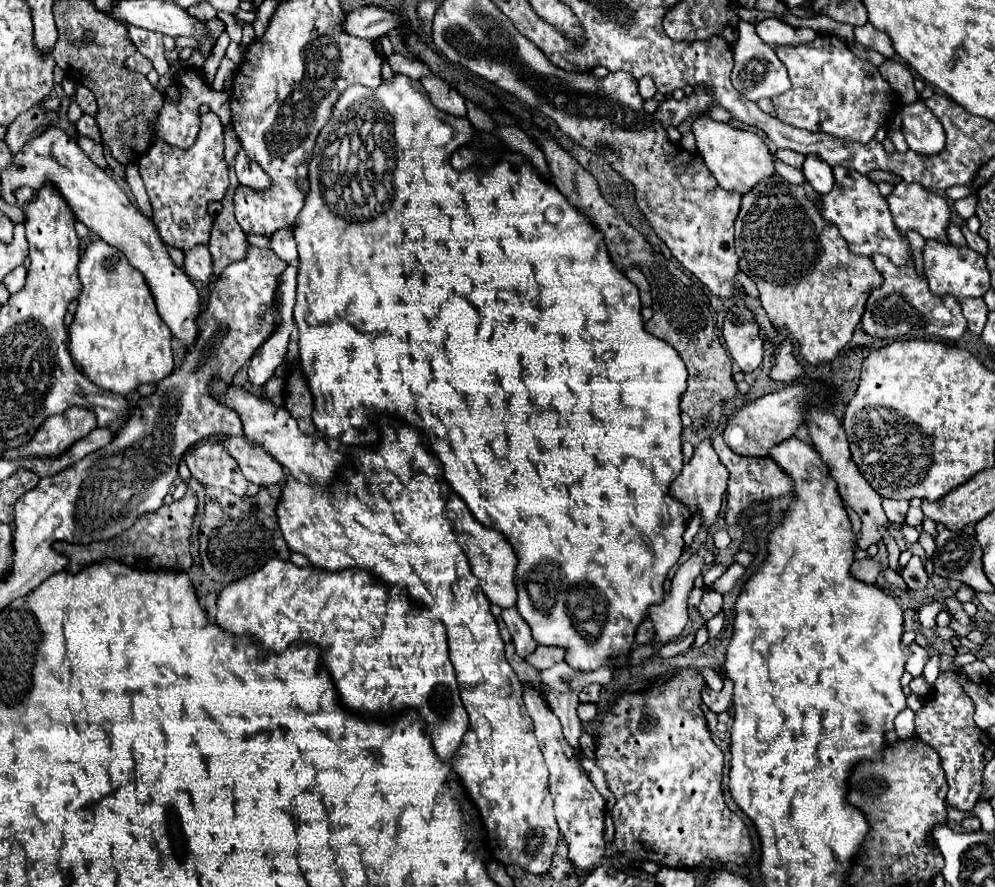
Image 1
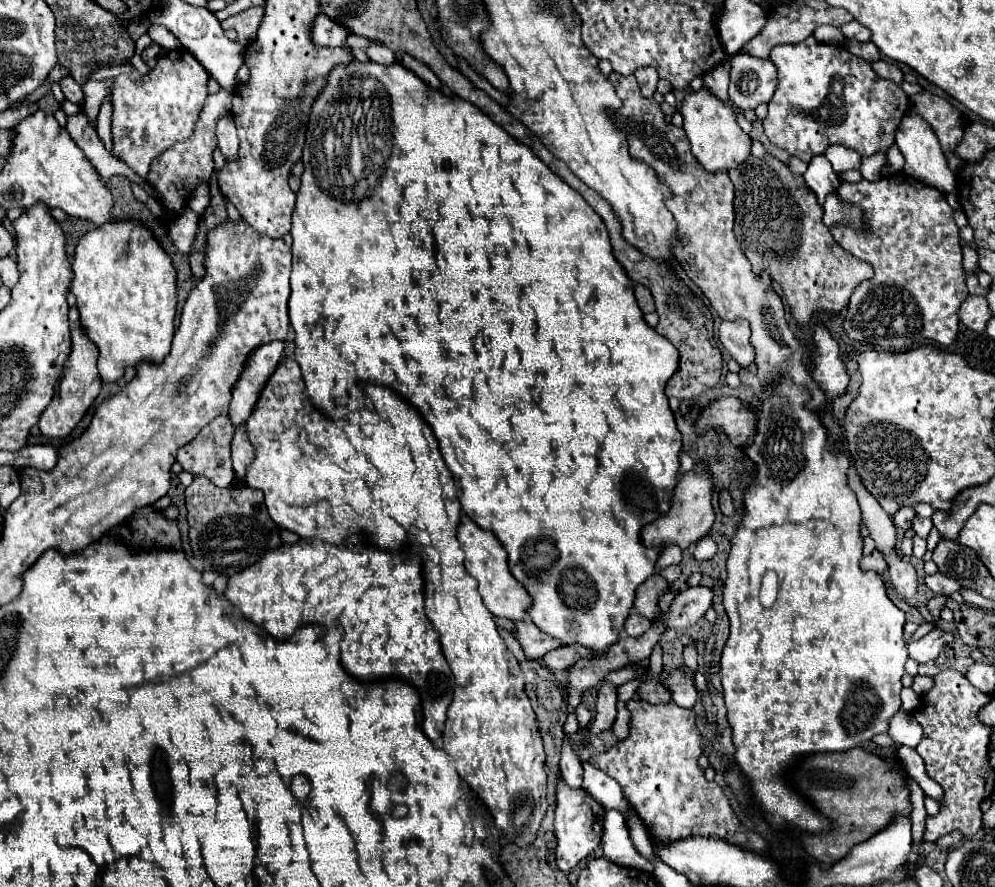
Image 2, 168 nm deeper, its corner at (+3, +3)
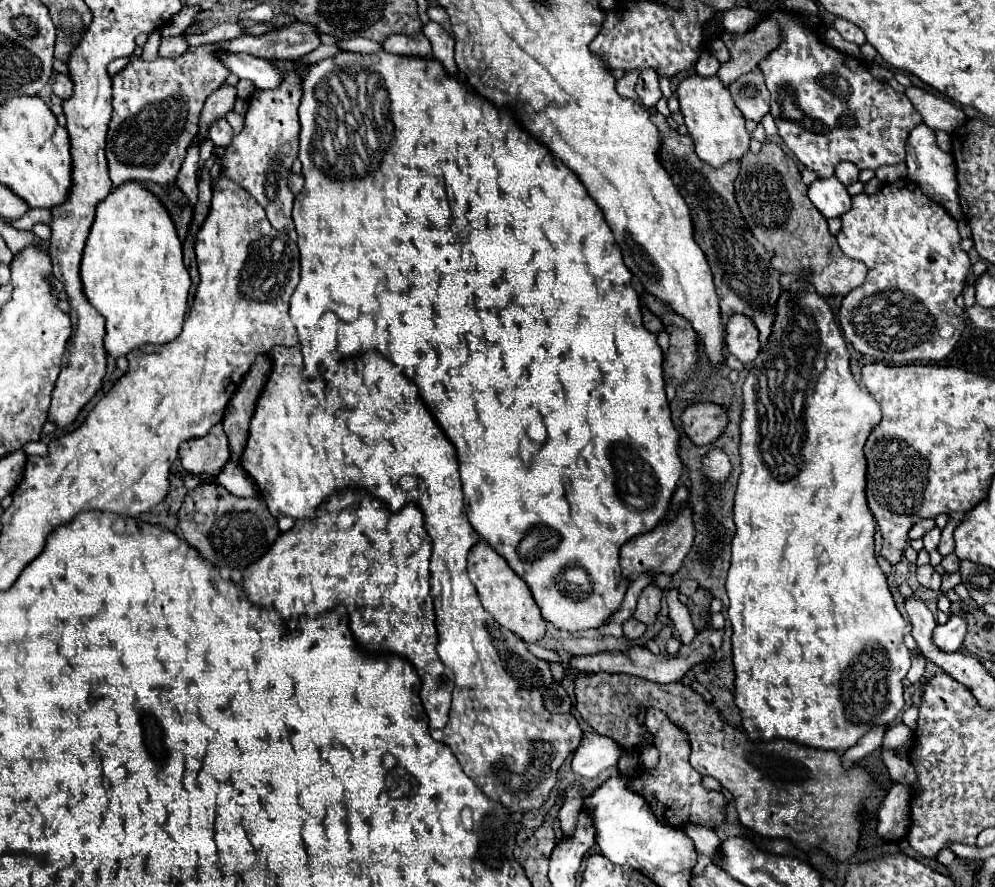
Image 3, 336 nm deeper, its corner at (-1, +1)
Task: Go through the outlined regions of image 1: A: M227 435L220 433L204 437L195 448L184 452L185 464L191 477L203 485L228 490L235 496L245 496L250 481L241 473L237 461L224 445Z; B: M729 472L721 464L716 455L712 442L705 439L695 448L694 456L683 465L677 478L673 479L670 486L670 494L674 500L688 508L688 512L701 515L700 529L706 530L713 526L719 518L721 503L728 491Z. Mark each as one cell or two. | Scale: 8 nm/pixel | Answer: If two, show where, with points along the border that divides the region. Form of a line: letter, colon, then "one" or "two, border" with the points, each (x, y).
A: one
B: one

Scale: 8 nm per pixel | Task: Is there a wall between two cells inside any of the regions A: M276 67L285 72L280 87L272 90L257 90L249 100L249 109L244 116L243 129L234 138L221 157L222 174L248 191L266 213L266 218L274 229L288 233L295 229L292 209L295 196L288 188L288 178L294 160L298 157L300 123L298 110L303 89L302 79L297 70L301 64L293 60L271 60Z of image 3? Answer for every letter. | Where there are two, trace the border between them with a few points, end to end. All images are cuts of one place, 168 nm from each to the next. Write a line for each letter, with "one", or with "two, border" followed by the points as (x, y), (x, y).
A: one

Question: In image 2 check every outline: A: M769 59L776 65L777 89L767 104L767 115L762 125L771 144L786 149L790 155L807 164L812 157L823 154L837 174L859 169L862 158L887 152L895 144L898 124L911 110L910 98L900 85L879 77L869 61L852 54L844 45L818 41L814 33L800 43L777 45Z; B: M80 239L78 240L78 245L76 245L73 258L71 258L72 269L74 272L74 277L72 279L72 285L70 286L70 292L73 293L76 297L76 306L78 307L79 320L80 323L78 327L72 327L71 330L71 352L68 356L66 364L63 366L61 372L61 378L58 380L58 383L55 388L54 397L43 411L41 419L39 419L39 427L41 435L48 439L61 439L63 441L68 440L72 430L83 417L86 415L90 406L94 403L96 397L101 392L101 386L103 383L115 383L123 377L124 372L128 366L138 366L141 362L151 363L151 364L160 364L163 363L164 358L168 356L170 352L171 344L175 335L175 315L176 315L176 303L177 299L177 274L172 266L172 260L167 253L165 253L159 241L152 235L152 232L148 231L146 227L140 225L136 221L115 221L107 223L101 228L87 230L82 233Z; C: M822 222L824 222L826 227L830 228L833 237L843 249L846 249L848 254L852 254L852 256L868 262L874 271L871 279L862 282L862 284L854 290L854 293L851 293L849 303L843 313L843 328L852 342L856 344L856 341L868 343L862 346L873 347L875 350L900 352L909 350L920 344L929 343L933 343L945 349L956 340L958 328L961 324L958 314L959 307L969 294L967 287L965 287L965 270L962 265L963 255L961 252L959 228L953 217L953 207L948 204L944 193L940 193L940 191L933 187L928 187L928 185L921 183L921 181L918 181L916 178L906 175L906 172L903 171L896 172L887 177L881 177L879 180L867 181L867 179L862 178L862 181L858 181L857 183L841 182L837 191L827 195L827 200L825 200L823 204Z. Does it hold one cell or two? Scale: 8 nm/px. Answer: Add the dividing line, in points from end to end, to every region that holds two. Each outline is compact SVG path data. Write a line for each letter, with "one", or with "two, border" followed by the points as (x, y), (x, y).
A: two, border (823, 154), (831, 144), (837, 143), (853, 148), (862, 157)
B: two, border (78, 327), (97, 348), (96, 367), (99, 378), (103, 382)
C: two, border (838, 190), (845, 200), (860, 207), (871, 232), (863, 234), (846, 225), (830, 228)

